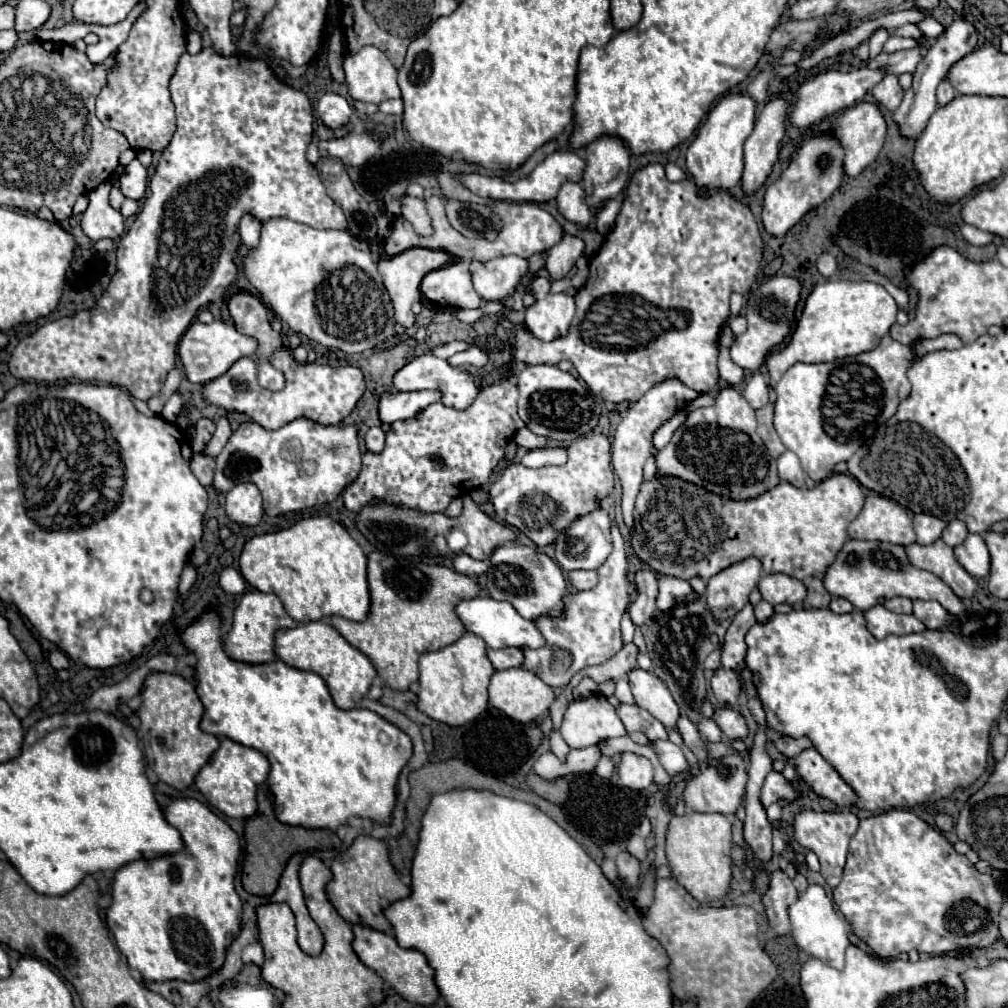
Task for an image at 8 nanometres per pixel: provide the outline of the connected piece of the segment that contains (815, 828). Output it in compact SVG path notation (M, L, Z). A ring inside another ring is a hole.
M803 811L795 817L795 837L799 841L799 845L811 849L817 853L819 861L821 861L821 875L827 881L827 885L831 889L835 889L841 881L843 875L843 867L845 867L845 855L847 855L847 847L851 837L857 831L857 815L855 813L821 813L821 811Z

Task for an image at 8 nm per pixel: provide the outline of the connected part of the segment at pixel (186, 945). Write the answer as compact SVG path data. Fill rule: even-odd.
M175 799L175 801L171 801L171 805L165 809L165 819L171 825L175 825L175 829L179 829L179 833L181 833L181 837L185 841L187 851L181 851L181 853L169 855L169 857L157 857L153 861L143 861L141 859L141 861L133 861L133 863L121 867L115 873L115 881L113 881L113 903L111 903L109 911L107 911L107 927L113 931L117 947L127 957L129 967L139 971L145 981L173 981L173 979L189 981L189 983L203 981L203 979L211 977L213 973L217 973L223 967L227 947L231 945L231 941L241 931L241 911L243 911L243 905L241 905L239 895L235 893L235 883L233 883L235 881L235 871L237 871L237 861L239 861L239 855L241 855L241 843L239 843L237 833L223 819L219 819L211 809L207 809L203 803L199 803L195 799Z

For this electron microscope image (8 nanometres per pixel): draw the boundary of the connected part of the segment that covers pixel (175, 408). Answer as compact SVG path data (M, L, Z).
M173 393L173 397L165 403L165 407L163 407L163 411L161 411L161 417L163 417L167 423L175 423L179 411L181 411L181 399L179 399L177 393Z

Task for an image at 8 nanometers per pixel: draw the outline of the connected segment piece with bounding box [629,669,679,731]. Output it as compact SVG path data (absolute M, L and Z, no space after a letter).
M635 669L635 673L629 673L629 683L635 703L641 709L647 709L653 717L657 717L667 727L667 731L677 727L679 705L663 681L659 681L659 677L643 669Z

